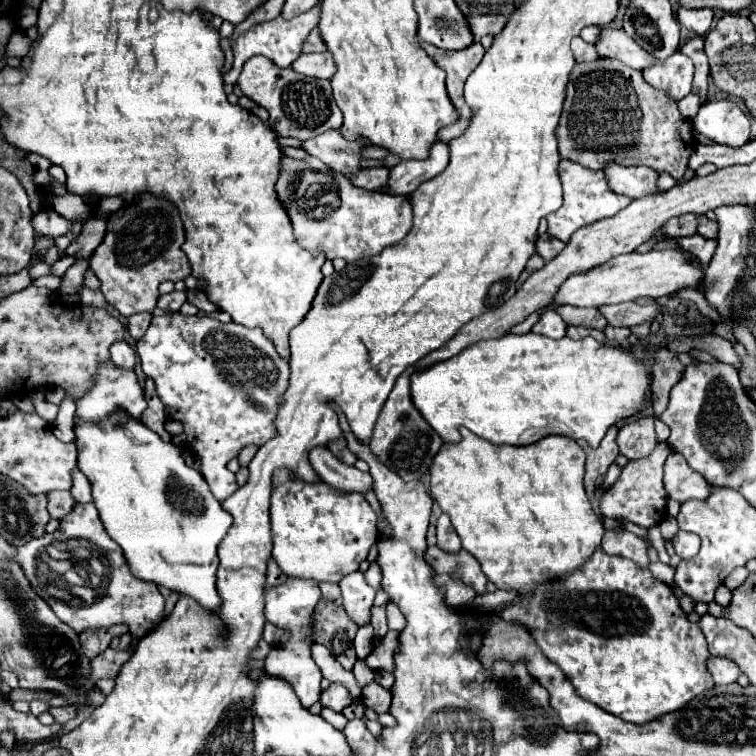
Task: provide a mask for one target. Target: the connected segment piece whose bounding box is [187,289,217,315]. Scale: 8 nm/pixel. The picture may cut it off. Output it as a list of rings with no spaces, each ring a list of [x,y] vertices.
[[[188,289],[187,301],[204,311],[207,315],[216,311],[217,307],[209,301],[207,296],[200,290]]]

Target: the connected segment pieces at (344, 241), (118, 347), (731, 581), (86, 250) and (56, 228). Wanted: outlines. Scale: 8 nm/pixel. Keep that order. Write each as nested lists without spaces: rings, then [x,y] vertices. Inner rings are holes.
[[[285,156],[281,170],[279,170],[277,194],[279,194],[279,200],[283,200],[283,206],[287,210],[287,216],[291,220],[293,234],[295,234],[299,246],[303,246],[305,250],[311,250],[313,254],[325,254],[329,260],[343,258],[343,260],[351,262],[351,260],[359,260],[365,256],[375,256],[383,248],[403,240],[407,236],[407,232],[411,230],[413,212],[411,212],[411,204],[407,202],[405,196],[391,196],[391,194],[379,194],[379,192],[357,188],[347,180],[347,176],[335,174],[331,168],[327,168],[323,162],[319,162],[319,158],[307,158],[303,162],[303,160]],[[307,172],[311,174],[311,178],[305,180]]]
[[[125,340],[115,342],[115,346],[111,346],[109,354],[111,354],[111,360],[117,366],[123,366],[123,368],[133,368],[135,366],[135,358],[137,358],[135,350]]]
[[[735,568],[735,570],[729,574],[725,586],[727,586],[729,590],[735,590],[737,586],[741,586],[741,584],[747,580],[747,576],[749,576],[749,570],[747,570],[747,568]]]
[[[93,216],[83,224],[83,230],[71,242],[71,246],[81,246],[81,250],[75,254],[77,260],[79,258],[89,258],[93,254],[93,250],[103,242],[105,228],[107,228],[107,220],[99,218],[99,216]]]
[[[45,210],[41,214],[35,214],[35,220],[33,220],[33,226],[35,226],[35,232],[43,232],[47,238],[55,238],[55,236],[61,236],[65,234],[71,224],[67,218],[59,216],[55,210]]]

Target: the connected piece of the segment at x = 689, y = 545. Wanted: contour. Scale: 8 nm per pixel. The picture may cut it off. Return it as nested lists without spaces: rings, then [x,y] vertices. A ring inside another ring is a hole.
[[[679,530],[679,532],[673,536],[671,544],[673,544],[675,552],[677,552],[681,558],[685,558],[685,560],[687,560],[687,558],[693,558],[693,556],[699,552],[699,538],[697,538],[695,534],[691,534],[691,532]]]

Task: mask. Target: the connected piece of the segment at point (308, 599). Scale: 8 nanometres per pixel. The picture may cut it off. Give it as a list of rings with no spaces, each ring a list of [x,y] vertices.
[[[287,578],[287,582],[279,586],[265,586],[265,618],[271,624],[277,624],[279,628],[289,632],[289,640],[285,644],[273,646],[271,652],[265,658],[265,672],[275,674],[285,678],[297,692],[301,704],[309,708],[321,698],[321,680],[323,674],[319,666],[315,664],[311,656],[311,646],[313,646],[313,610],[321,598],[319,584],[309,582],[309,580],[297,580],[297,578]]]

